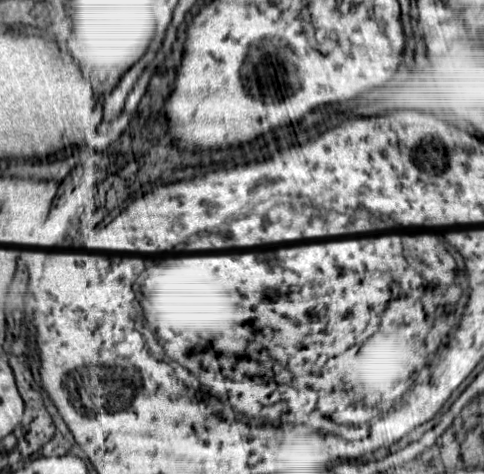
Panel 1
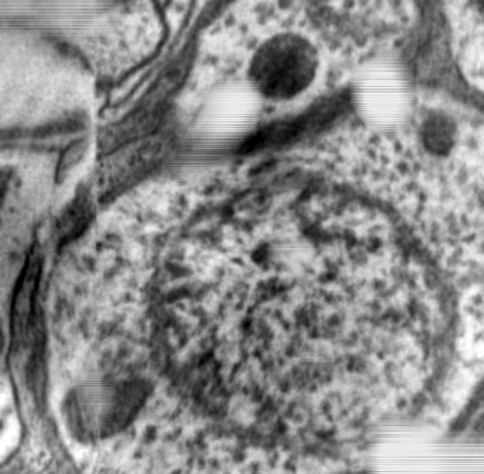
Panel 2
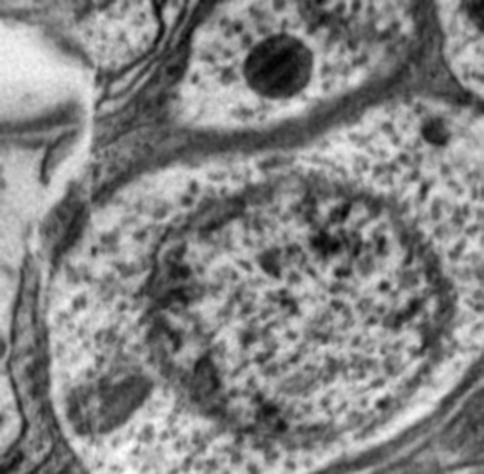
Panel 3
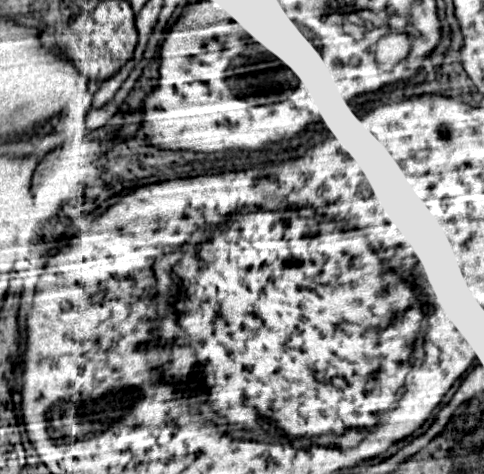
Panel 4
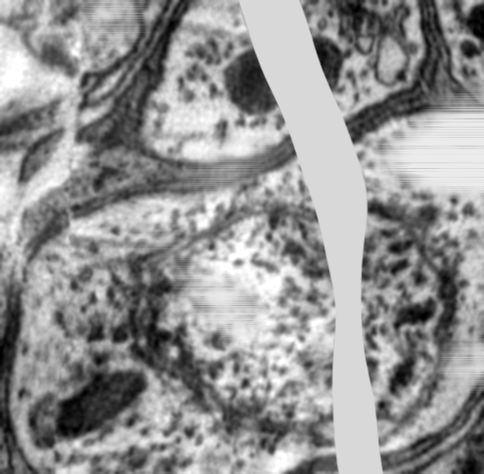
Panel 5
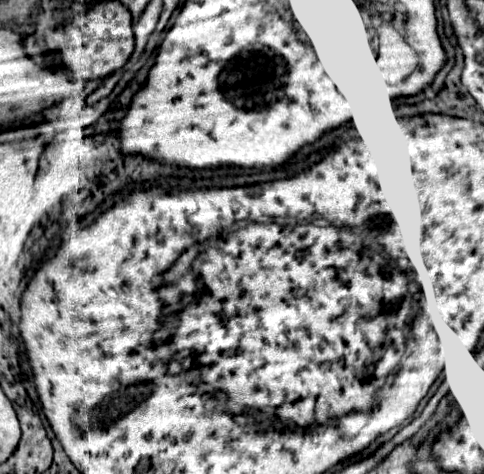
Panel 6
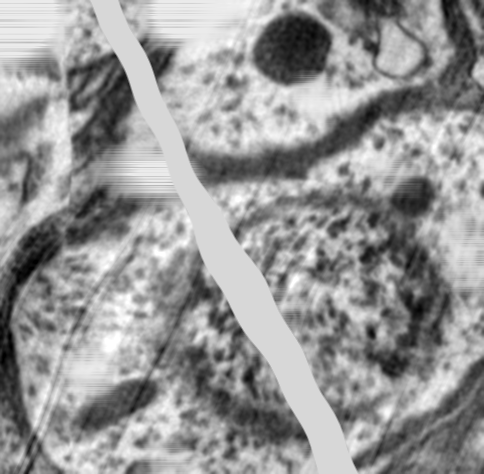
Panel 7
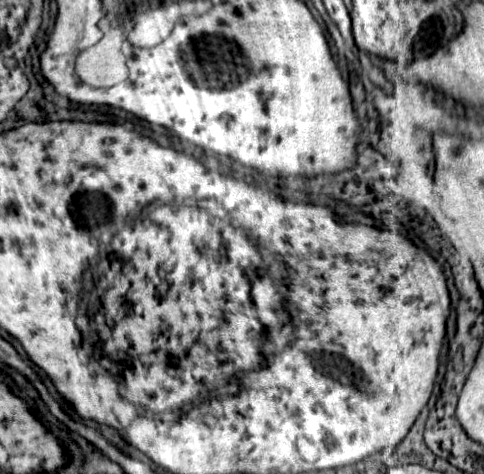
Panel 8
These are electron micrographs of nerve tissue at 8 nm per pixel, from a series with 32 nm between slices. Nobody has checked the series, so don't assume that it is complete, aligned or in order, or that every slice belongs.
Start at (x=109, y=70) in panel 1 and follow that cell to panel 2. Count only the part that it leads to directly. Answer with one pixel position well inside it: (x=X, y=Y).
(x=113, y=43)

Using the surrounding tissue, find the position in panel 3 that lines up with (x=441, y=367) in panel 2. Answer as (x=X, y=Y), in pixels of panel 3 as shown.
(x=438, y=353)

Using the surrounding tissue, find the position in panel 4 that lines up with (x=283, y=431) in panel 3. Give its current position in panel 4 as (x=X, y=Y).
(x=284, y=440)

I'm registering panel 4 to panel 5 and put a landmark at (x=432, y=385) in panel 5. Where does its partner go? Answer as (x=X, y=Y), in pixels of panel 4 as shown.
(x=401, y=387)

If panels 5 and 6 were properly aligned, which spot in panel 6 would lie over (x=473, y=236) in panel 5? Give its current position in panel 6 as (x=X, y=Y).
(x=446, y=229)

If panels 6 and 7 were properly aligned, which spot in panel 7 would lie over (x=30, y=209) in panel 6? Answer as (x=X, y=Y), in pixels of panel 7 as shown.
(x=17, y=226)

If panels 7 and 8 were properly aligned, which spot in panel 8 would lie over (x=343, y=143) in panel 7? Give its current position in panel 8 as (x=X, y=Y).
(x=168, y=142)

